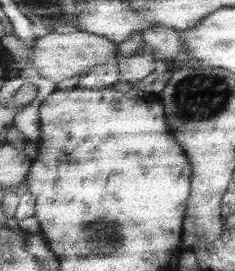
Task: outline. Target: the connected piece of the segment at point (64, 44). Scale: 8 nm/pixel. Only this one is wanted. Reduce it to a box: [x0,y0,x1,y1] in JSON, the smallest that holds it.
[29,30,121,82]

